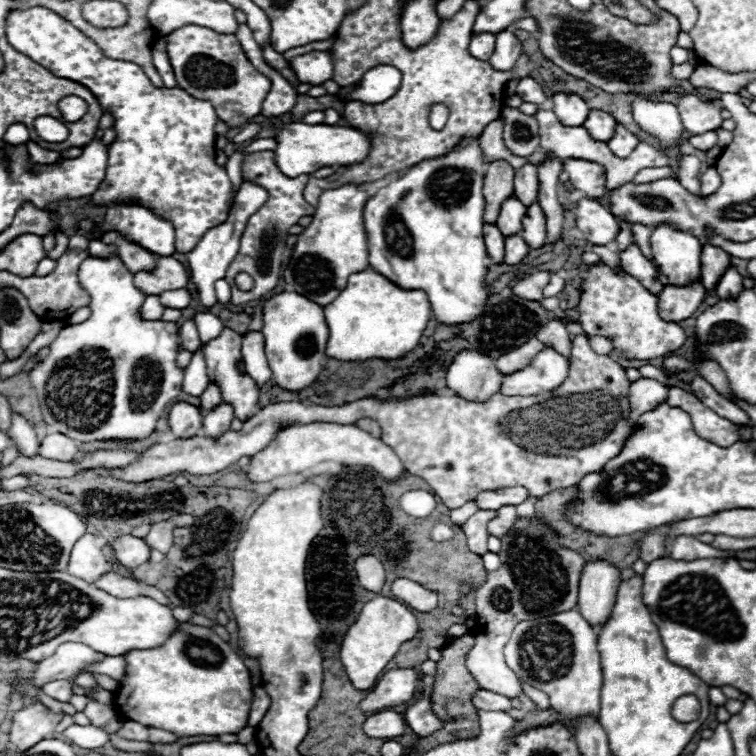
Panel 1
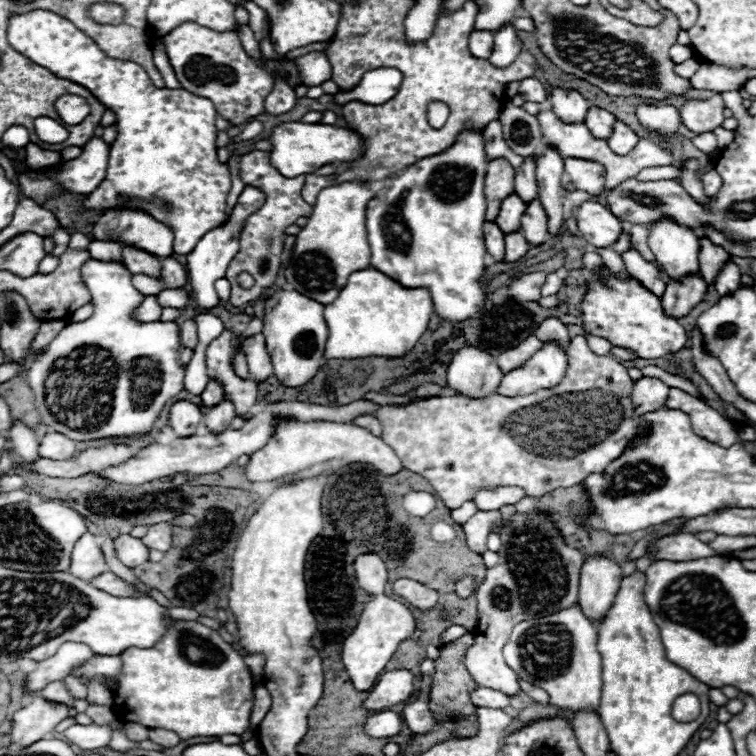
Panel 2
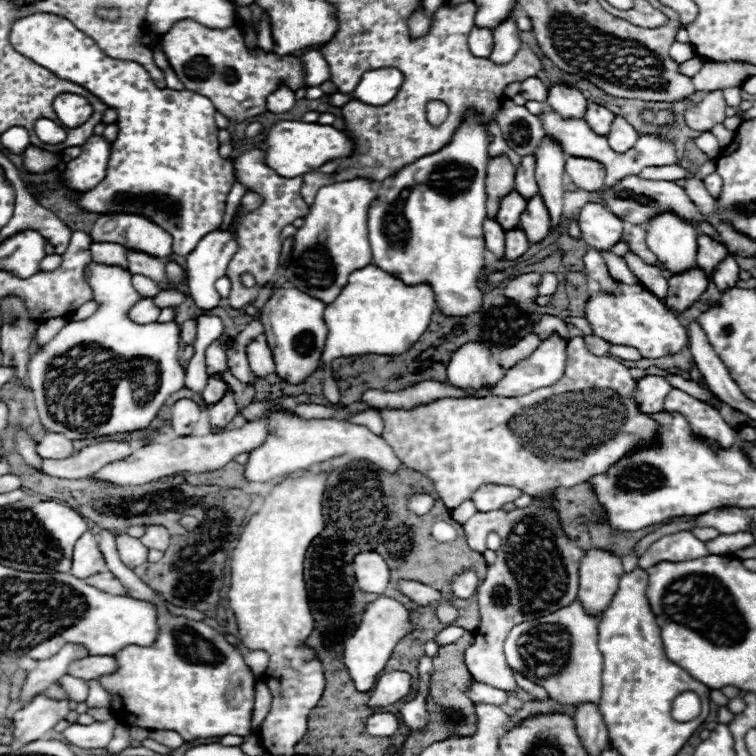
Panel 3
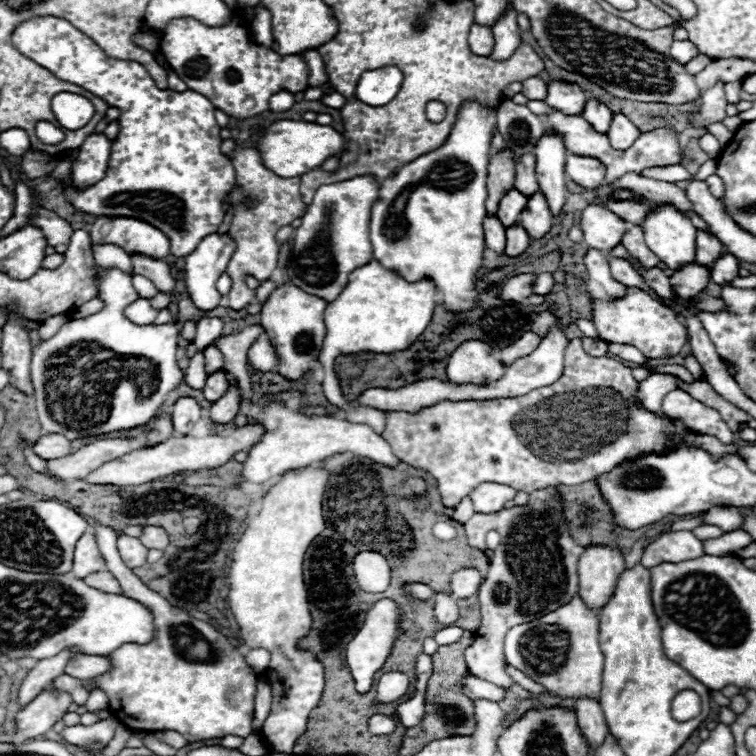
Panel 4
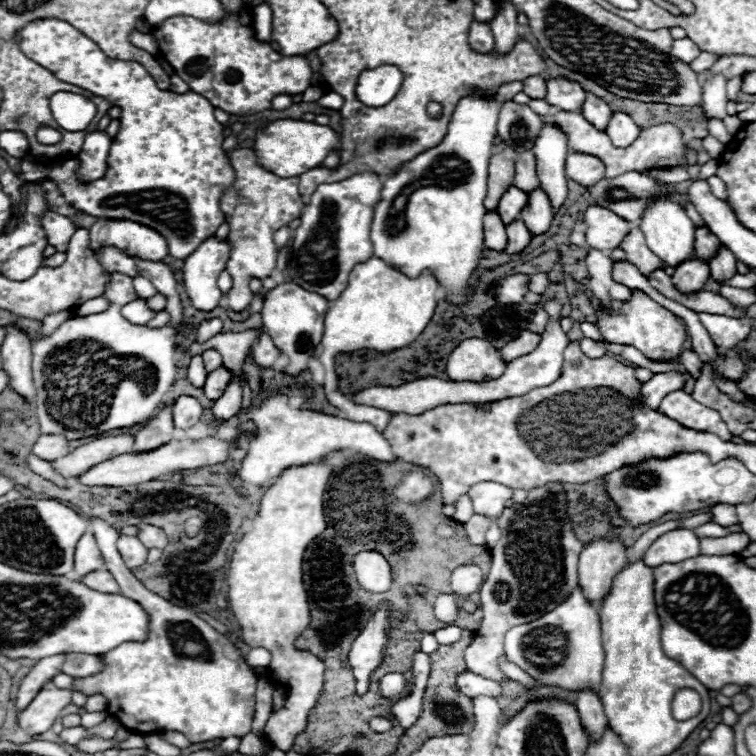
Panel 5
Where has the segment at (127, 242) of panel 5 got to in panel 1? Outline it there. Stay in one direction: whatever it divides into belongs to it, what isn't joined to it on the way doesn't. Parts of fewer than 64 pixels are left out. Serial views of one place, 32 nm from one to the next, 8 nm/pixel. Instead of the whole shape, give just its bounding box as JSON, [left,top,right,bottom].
[94,204,176,256]

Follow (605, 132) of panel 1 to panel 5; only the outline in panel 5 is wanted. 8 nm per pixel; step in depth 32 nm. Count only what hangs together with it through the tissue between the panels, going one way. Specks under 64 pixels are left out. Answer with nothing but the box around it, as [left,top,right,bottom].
[582,94,612,130]

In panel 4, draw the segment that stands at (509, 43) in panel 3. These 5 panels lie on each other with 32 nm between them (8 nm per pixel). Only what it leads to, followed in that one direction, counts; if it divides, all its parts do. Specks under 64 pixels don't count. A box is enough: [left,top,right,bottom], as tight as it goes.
[492,8,520,60]

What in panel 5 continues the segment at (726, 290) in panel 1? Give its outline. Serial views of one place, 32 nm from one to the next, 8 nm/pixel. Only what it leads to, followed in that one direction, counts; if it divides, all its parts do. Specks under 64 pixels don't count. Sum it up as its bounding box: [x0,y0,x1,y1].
[710,248,736,282]

